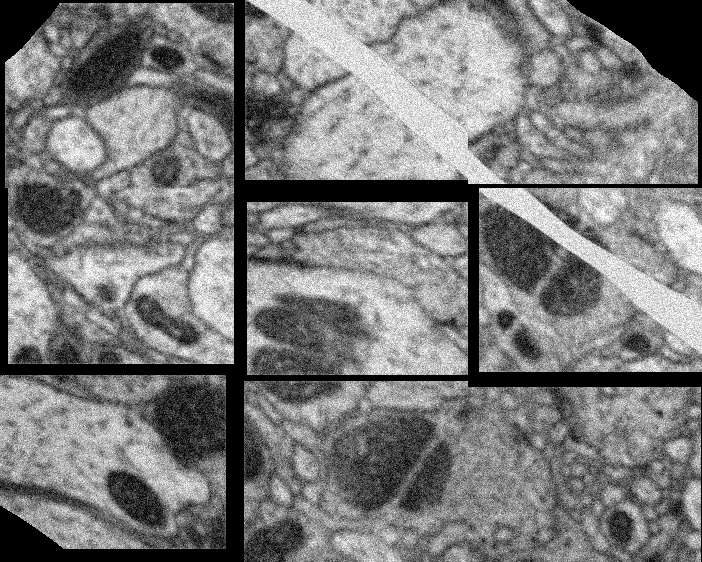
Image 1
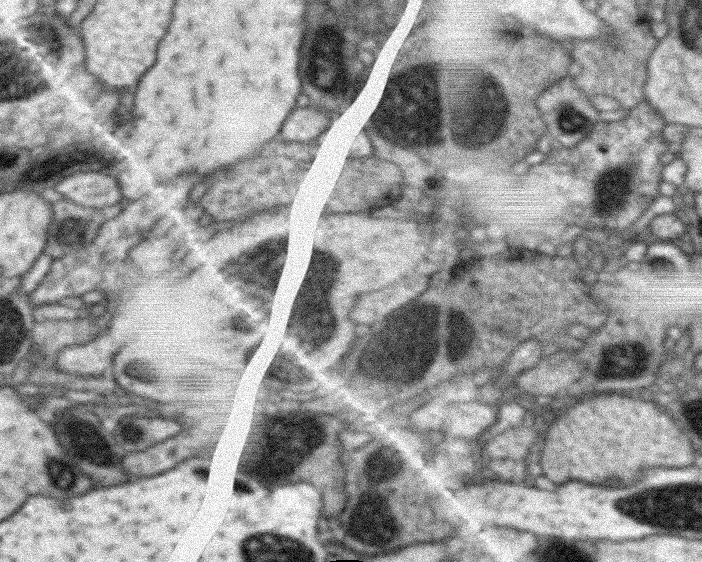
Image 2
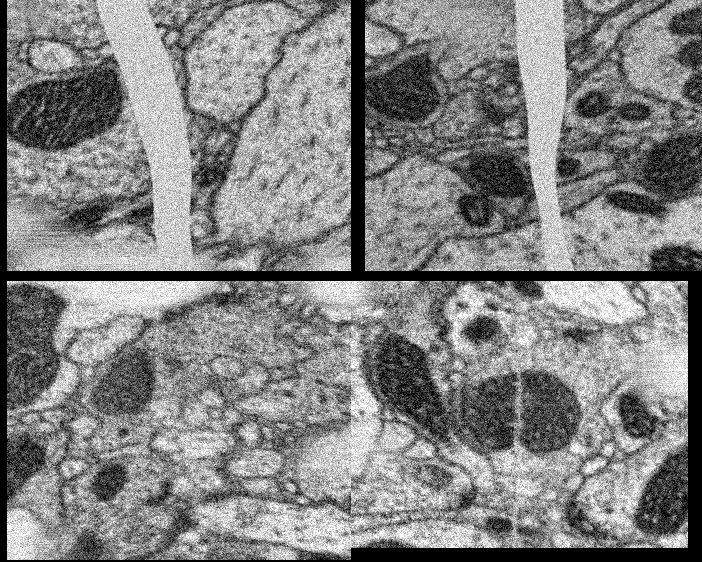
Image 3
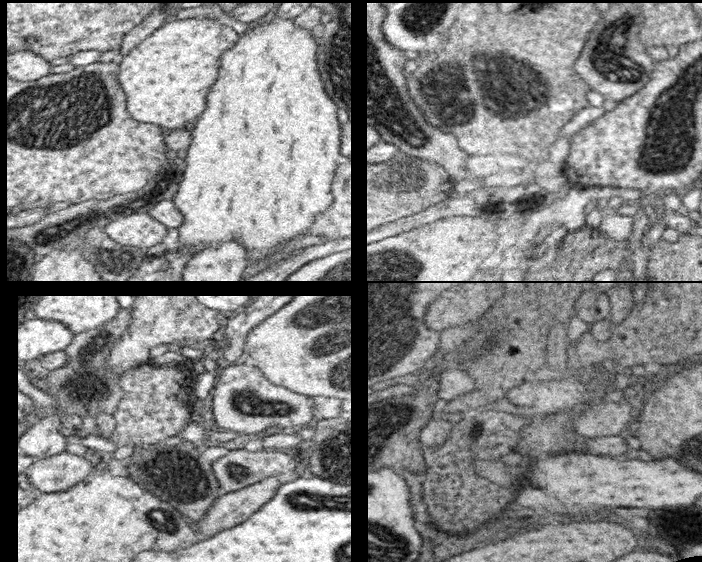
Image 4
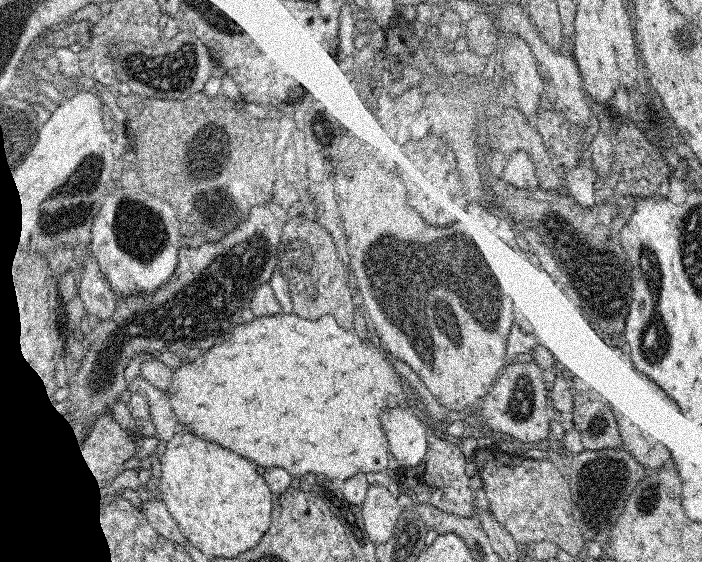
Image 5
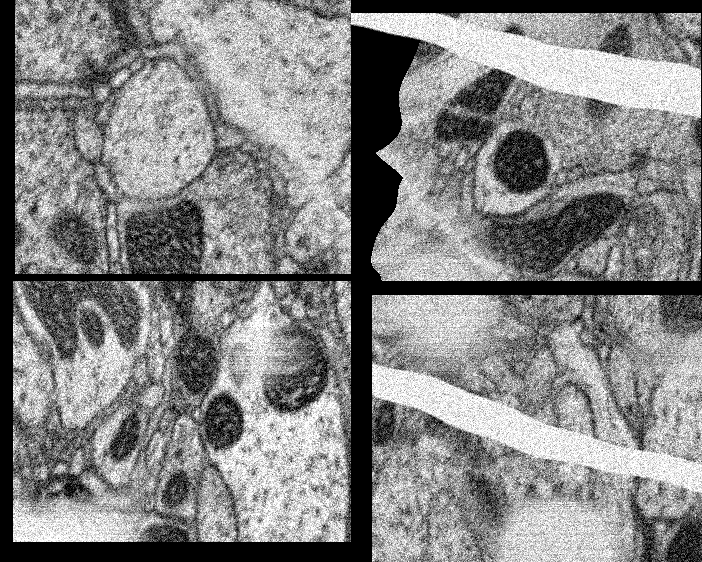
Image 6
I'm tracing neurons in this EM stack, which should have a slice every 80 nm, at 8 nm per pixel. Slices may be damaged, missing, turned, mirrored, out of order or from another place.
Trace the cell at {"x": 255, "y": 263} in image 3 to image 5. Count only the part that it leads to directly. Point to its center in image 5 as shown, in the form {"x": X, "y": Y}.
{"x": 408, "y": 438}

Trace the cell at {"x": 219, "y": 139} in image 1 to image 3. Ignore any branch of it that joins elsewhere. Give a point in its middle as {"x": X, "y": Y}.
{"x": 124, "y": 238}

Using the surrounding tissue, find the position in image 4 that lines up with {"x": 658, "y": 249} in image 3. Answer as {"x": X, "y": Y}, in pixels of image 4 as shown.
{"x": 345, "y": 544}

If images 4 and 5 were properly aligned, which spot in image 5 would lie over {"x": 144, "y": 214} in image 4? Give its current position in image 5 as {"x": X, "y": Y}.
{"x": 358, "y": 505}

